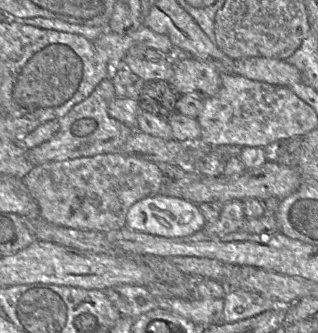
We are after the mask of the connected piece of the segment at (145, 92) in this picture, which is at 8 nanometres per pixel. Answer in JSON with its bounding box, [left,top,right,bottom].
[137,81,179,120]

